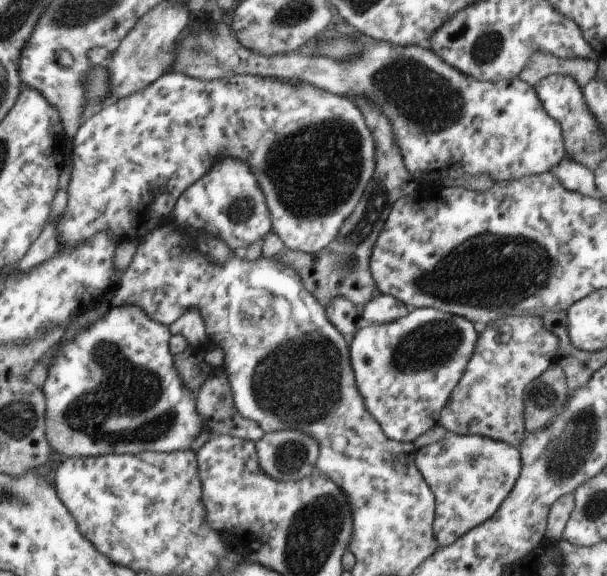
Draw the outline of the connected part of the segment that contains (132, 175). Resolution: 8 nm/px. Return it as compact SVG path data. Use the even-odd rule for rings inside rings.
M164 73L145 89L133 92L132 95L122 97L98 112L90 114L88 120L79 126L72 141L72 172L67 188L68 202L64 212L55 220L58 253L75 249L96 233L109 233L116 243L125 239L142 240L149 232L170 222L171 212L174 210L176 201L190 185L211 170L211 165L219 157L233 157L243 163L246 162L254 173L271 214L272 232L282 239L286 248L295 252L312 254L321 251L337 238L339 228L345 222L345 218L352 214L358 202L361 201L365 188L374 174L376 164L375 140L372 131L368 128L362 111L352 99L330 91L326 92L308 83L294 83L291 79L275 79L256 75L234 75L211 81L201 81L186 75L182 76L180 73Z

